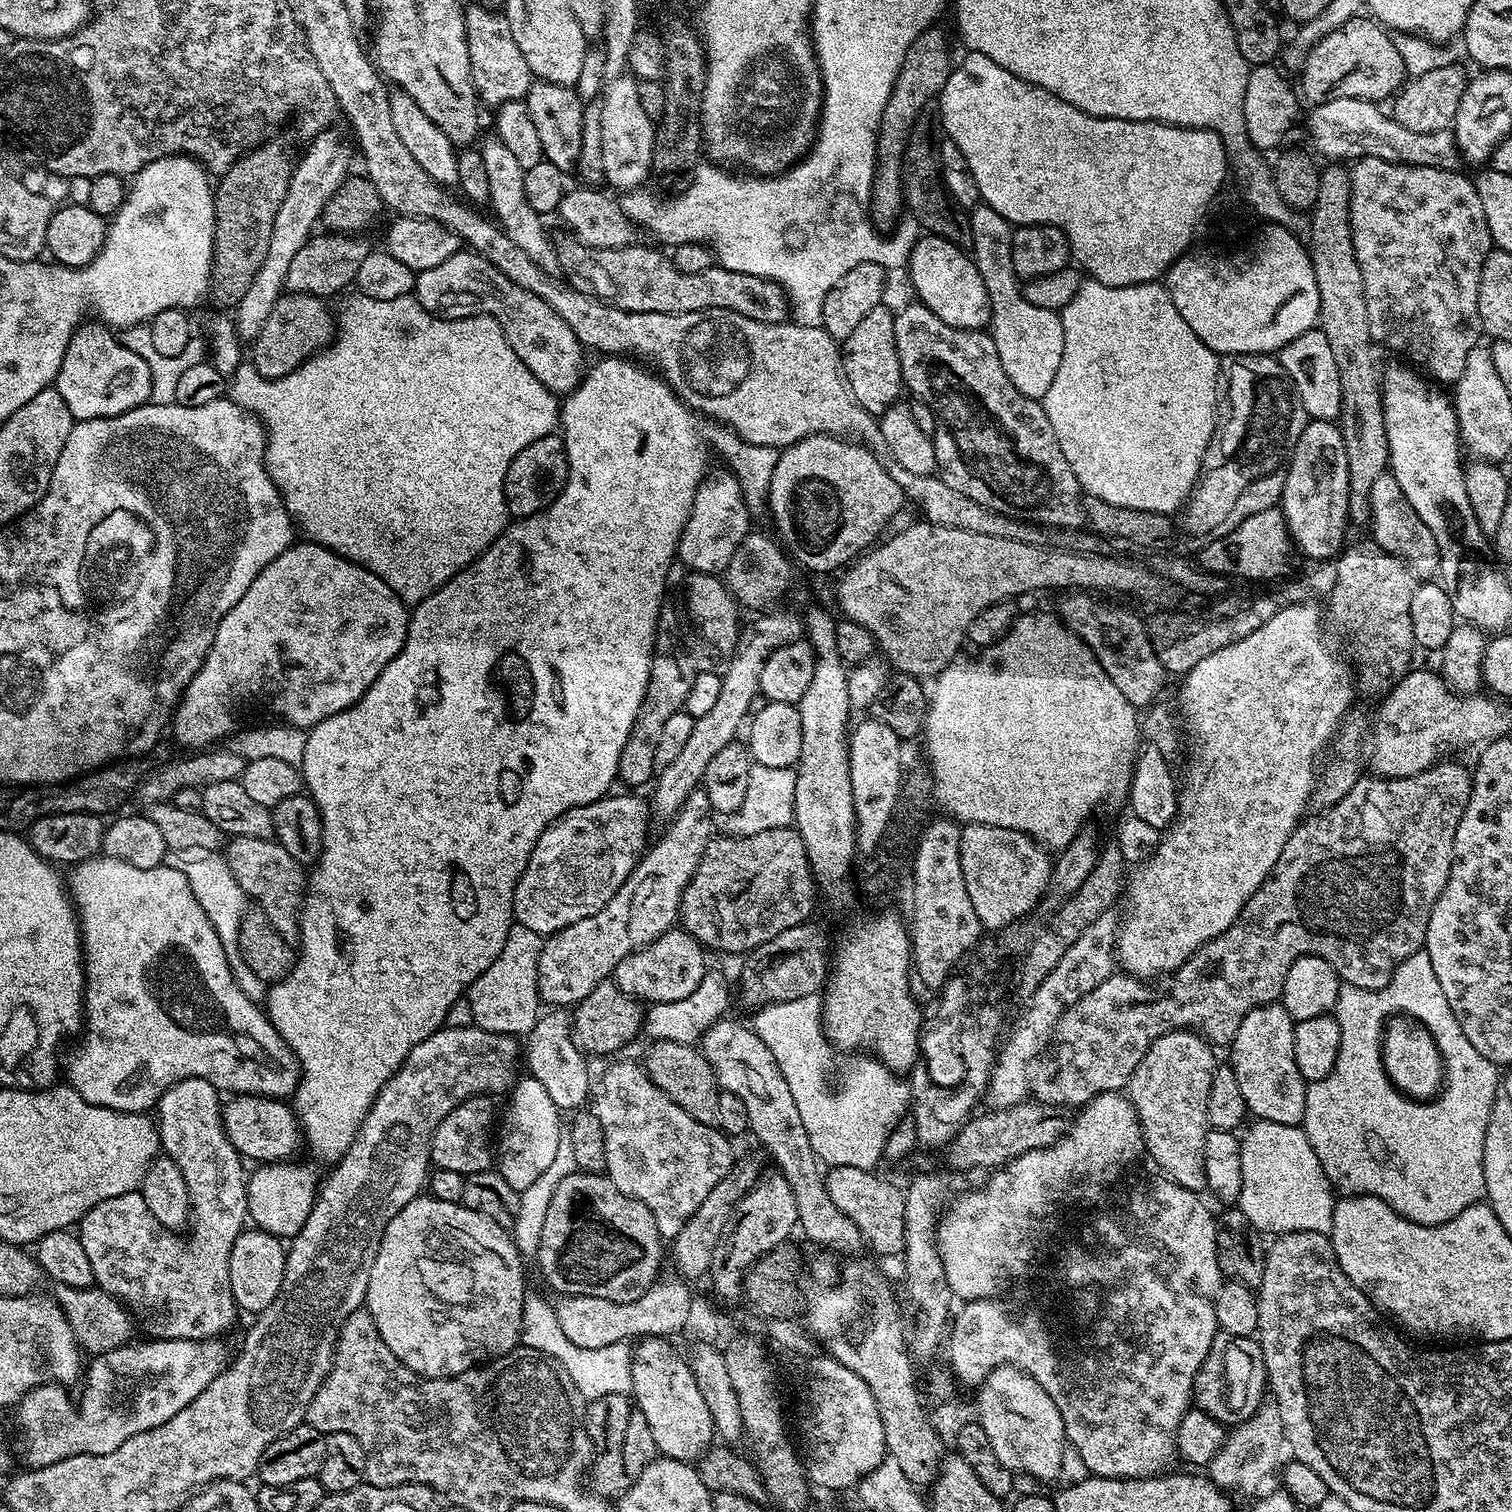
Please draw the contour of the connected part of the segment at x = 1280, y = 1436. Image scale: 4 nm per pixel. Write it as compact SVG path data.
M1265 1402L1253 1416L1235 1425L1225 1435L1224 1445L1206 1465L1206 1475L1213 1484L1229 1494L1252 1492L1271 1472L1279 1473L1284 1465L1293 1463L1293 1460L1290 1442L1282 1430L1282 1414L1275 1403Z

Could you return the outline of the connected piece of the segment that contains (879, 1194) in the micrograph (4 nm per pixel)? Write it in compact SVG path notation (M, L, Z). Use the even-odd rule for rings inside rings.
M838 1165L829 1167L824 1176L824 1185L830 1198L854 1226L858 1226L861 1237L880 1256L899 1257L904 1251L904 1231L906 1230L906 1210L904 1192L896 1189L888 1180L875 1176L875 1171L856 1169L854 1166Z

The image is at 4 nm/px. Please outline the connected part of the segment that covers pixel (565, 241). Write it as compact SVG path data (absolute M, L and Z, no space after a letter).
M571 234L556 236L554 243L558 262L564 271L563 279L587 296L593 296L603 304L614 306L618 310L627 312L653 312L654 314L686 314L687 312L701 312L707 308L730 310L742 314L746 318L754 318L758 322L767 324L782 324L789 319L790 305L788 293L779 284L766 278L758 278L754 274L742 274L738 270L726 270L713 266L701 273L683 273L676 268L675 263L668 256L659 252L661 249L643 248L640 242L633 242L627 248L591 248Z

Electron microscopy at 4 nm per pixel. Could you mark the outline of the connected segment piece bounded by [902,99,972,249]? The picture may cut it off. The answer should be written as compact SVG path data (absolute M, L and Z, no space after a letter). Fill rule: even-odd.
M934 99L926 102L926 106L922 106L904 151L902 162L904 203L907 211L920 223L925 233L941 236L957 244L959 248L967 249L972 243L969 213L952 199L952 195L948 193L948 187L944 185L941 139L940 102L939 99Z

